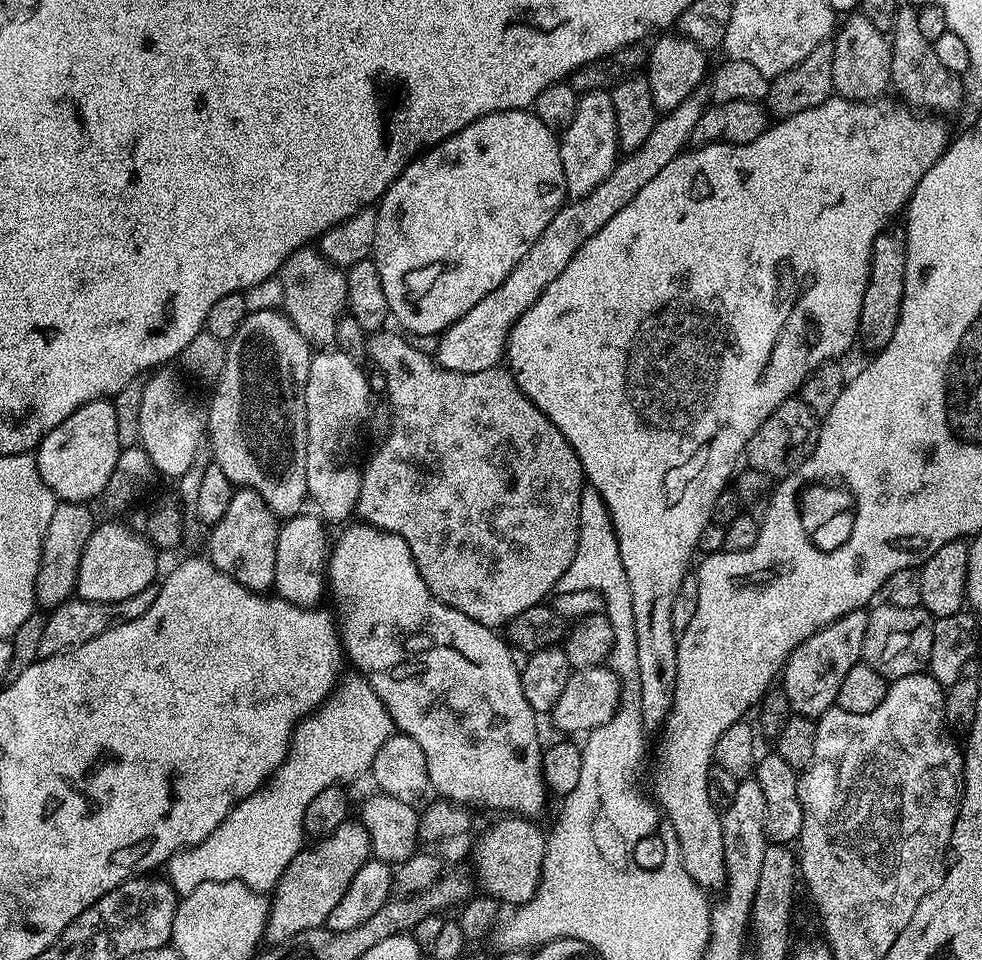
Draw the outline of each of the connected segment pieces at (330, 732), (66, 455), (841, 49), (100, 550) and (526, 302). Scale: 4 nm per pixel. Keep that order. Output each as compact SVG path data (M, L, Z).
M345 675L343 679L337 683L336 687L333 688L327 700L325 700L319 708L309 712L308 715L297 724L296 729L292 731L292 743L288 746L288 753L284 755L283 762L277 766L275 772L268 777L267 781L261 785L256 792L246 797L245 800L235 804L230 810L228 817L226 817L205 840L187 848L181 848L179 852L174 853L173 856L168 859L166 865L166 871L168 871L168 873L166 873L166 879L177 894L194 890L194 886L202 886L202 882L226 882L227 880L241 880L245 886L252 888L256 892L265 894L271 893L273 889L275 889L276 883L282 878L286 866L290 866L292 859L300 853L301 848L305 847L304 815L306 814L306 806L310 806L312 799L317 796L320 791L326 790L326 786L334 786L341 782L348 782L344 780L352 780L355 776L362 775L363 772L365 775L365 773L371 769L372 763L374 762L374 754L378 754L378 750L382 748L382 742L386 742L386 738L390 738L394 735L394 725L390 714L386 710L386 706L382 702L382 698L378 698L378 694L368 685L368 681L364 679L363 675L352 675L356 676Z
M111 399L92 400L89 404L83 404L74 414L67 416L54 430L50 430L42 438L39 448L35 449L34 455L38 474L42 474L42 482L50 486L57 501L70 504L83 504L92 502L92 499L103 497L106 482L110 482L110 474L114 474L114 462L118 462L118 425L114 418L114 406Z
M852 14L848 20L835 29L834 39L834 78L832 86L837 96L844 96L847 100L879 100L889 91L892 82L892 46L889 37L870 22L870 18L859 14Z
M97 523L86 542L86 550L82 550L82 562L78 566L75 595L79 599L90 602L113 604L114 602L122 602L126 598L134 598L134 594L138 594L138 590L146 590L146 586L153 584L157 579L155 576L158 552L141 533L140 536L134 529L127 528L124 524Z
M698 90L693 96L686 98L682 106L663 113L657 119L654 130L650 130L650 138L646 138L641 148L627 153L617 163L616 169L605 180L598 182L594 190L590 190L590 194L569 199L563 204L554 218L550 218L546 230L538 234L538 242L534 242L534 246L526 250L522 262L518 262L518 266L510 270L502 286L490 290L490 294L486 294L486 298L482 298L478 306L470 306L470 310L466 310L466 314L462 314L458 322L451 324L442 333L438 340L440 345L434 351L439 364L446 370L455 372L477 372L497 367L505 359L508 335L518 318L522 318L522 314L537 300L542 290L546 290L546 286L550 286L550 282L554 282L554 278L558 278L558 274L566 270L570 258L578 254L582 245L594 238L594 234L598 234L598 230L602 230L602 226L606 226L606 222L610 222L610 218L614 218L614 214L618 214L618 210L622 210L626 202L632 201L634 194L638 194L642 186L648 185L675 156L685 151L705 107L703 91Z

